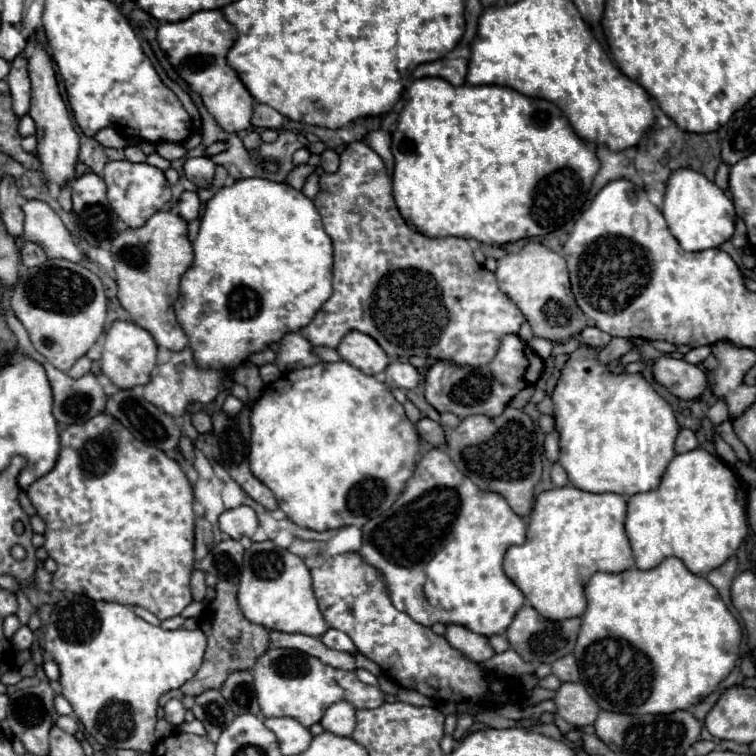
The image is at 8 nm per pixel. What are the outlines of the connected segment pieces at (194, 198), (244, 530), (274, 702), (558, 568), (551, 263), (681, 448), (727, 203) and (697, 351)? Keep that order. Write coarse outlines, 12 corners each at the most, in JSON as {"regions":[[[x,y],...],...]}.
{"regions":[[[182,192],[178,214],[188,222],[200,216],[196,192]],[[250,506],[220,516],[220,530],[234,540],[250,538],[258,518]],[[298,650],[256,660],[260,714],[306,728],[336,700],[378,708],[384,694],[354,672]],[[536,498],[504,572],[548,620],[578,618],[592,574],[634,566],[626,498]],[[530,242],[498,260],[500,290],[534,336],[564,340],[588,318],[566,260]],[[682,428],[676,452],[690,452],[698,446],[696,434]],[[672,172],[662,214],[686,252],[732,240],[734,202],[704,174]],[[708,346],[684,354],[690,364],[702,364],[710,354]]]}

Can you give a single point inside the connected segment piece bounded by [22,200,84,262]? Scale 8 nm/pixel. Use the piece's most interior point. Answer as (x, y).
(42, 226)

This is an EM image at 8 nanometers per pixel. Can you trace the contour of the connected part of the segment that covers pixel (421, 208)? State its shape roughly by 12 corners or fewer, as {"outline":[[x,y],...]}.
{"outline":[[414,80],[392,194],[424,236],[574,220],[600,164],[560,108]]}

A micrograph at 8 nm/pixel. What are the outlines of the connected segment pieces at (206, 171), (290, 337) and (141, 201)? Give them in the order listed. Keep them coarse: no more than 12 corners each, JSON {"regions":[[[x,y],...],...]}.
{"regions":[[[188,158],[184,174],[198,188],[212,184],[216,164]],[[298,332],[286,334],[276,356],[282,372],[314,366],[312,344]],[[108,162],[108,204],[130,228],[172,198],[162,170]]]}

